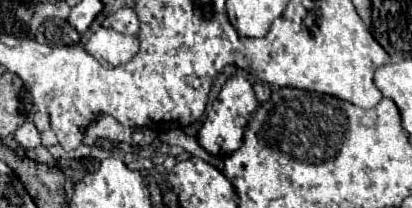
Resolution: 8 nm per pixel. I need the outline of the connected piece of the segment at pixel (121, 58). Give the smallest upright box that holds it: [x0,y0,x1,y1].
[84,26,138,68]

